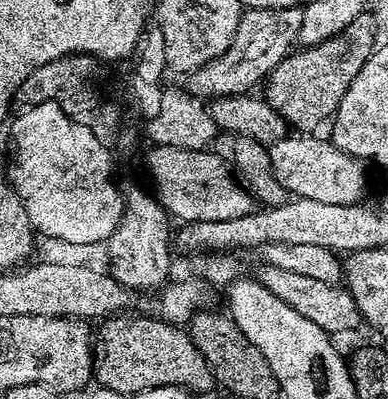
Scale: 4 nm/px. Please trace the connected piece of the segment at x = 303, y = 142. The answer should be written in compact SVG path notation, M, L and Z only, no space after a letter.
M287 135L282 141L268 146L269 162L275 179L284 187L286 194L294 198L315 199L319 203L355 205L365 193L366 166L357 158L339 151L332 140L317 135Z

